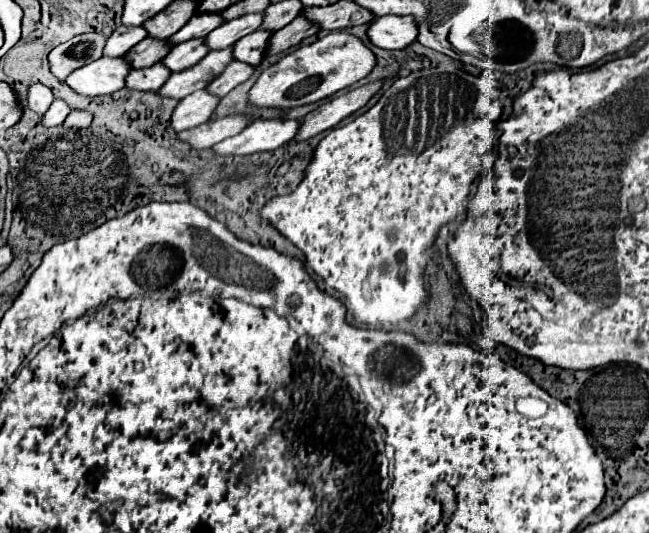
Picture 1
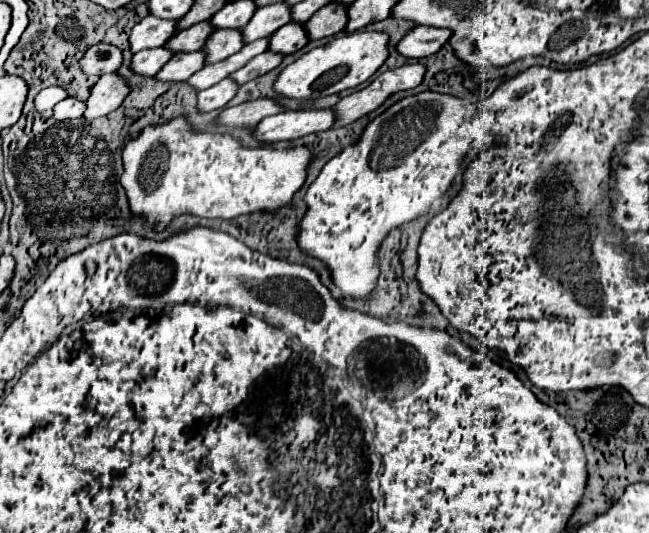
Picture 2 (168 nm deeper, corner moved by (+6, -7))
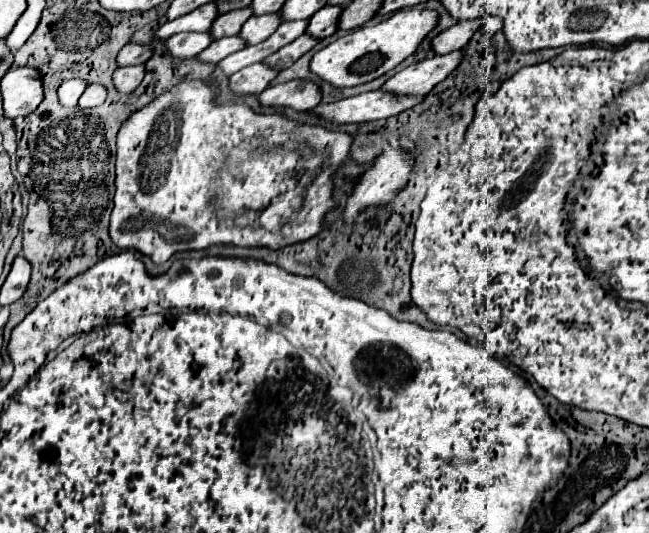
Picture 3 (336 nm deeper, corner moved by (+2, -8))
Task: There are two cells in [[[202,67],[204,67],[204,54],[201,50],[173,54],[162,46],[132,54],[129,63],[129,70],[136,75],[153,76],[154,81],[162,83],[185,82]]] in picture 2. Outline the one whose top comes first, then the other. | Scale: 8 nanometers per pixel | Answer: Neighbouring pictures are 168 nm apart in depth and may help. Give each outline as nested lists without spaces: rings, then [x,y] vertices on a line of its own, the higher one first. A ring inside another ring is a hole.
[[[162,46],[155,49],[145,49],[139,53],[132,54],[129,70],[138,76],[151,77],[165,65],[166,61],[173,55],[170,50]]]
[[[201,50],[173,54],[161,69],[154,73],[154,81],[165,83],[185,82],[193,73],[204,67],[204,54]]]

